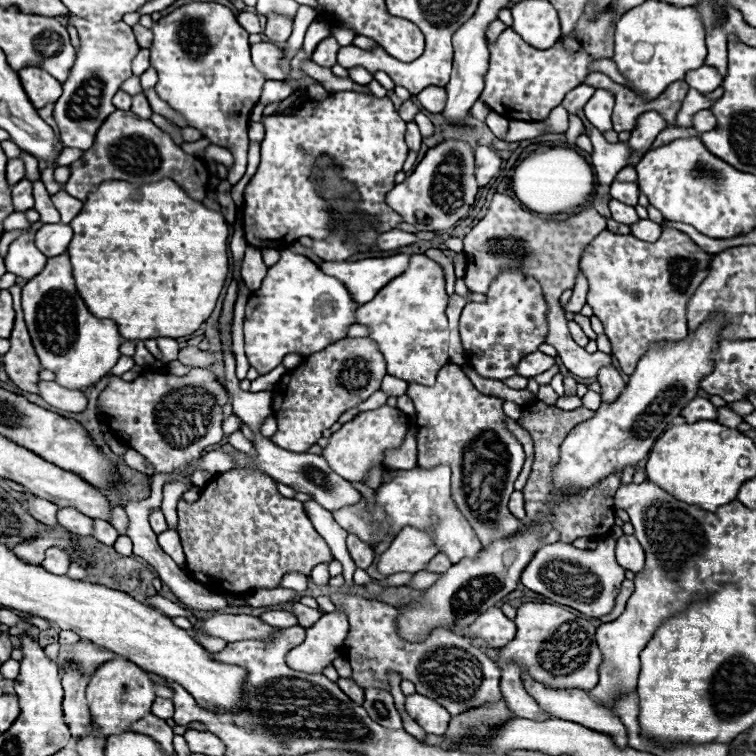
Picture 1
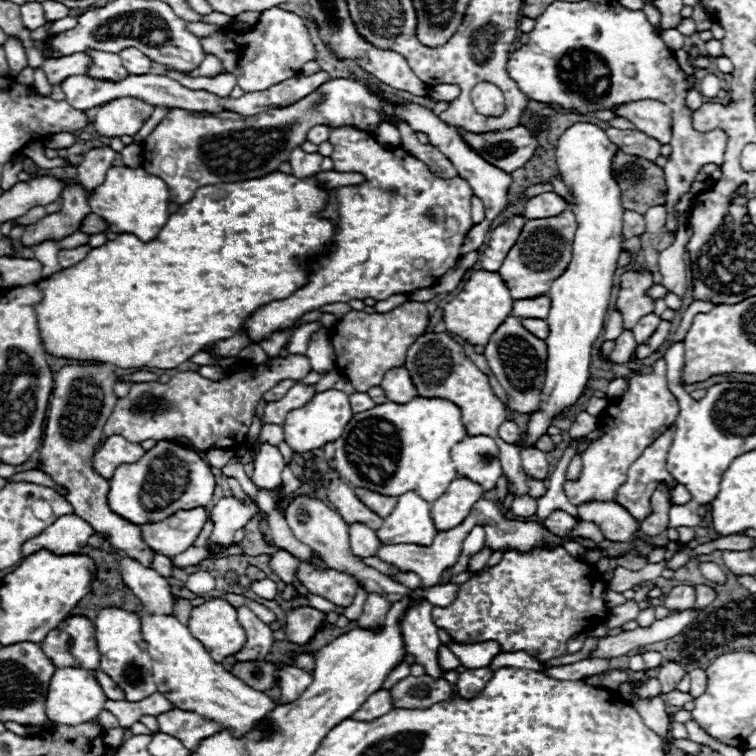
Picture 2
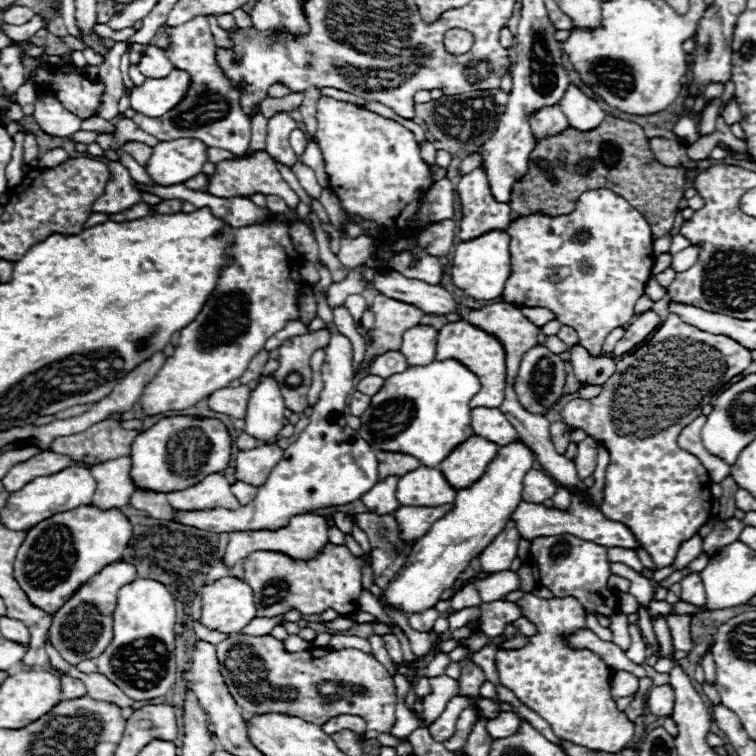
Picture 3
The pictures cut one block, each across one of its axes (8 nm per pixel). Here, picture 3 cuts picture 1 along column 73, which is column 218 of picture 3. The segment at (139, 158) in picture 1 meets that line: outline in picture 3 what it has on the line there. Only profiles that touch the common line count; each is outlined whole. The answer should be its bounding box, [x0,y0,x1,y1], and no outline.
[210,152,298,212]

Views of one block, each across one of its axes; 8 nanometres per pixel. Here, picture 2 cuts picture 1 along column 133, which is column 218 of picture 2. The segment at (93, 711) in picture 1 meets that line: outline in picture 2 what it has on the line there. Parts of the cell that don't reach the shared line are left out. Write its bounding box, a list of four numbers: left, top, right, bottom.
[142,616,276,738]

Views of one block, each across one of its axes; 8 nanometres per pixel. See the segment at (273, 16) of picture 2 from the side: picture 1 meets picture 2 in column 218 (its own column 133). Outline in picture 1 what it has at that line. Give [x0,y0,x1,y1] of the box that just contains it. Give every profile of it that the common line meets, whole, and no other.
[54,16,140,150]

